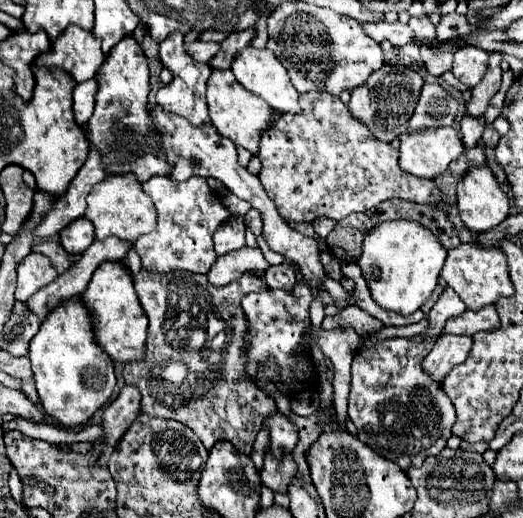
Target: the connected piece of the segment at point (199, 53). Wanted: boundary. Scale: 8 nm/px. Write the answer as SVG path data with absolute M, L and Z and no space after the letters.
M195 41L191 45L185 45L185 51L197 61L197 63L209 63L211 57L215 57L221 51L221 43L203 43Z

